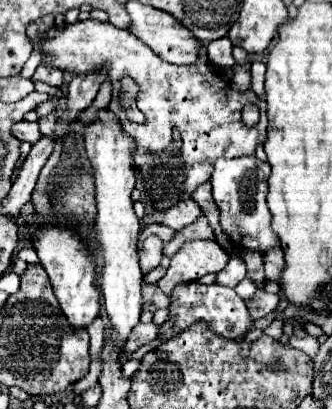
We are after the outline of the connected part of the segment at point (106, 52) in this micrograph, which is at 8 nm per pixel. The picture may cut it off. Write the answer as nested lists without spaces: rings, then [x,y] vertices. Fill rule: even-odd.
[[[96,19],[66,23],[64,27],[56,29],[50,27],[42,39],[42,63],[50,63],[52,67],[60,71],[70,71],[76,75],[86,75],[90,71],[98,71],[100,67],[108,65],[108,79],[114,85],[110,111],[120,115],[120,79],[130,77],[138,83],[138,95],[136,103],[138,109],[146,115],[144,123],[130,123],[126,117],[122,117],[122,127],[126,133],[130,133],[138,149],[134,153],[134,163],[138,167],[138,173],[144,175],[148,171],[148,157],[150,153],[162,153],[172,143],[172,129],[180,131],[182,147],[180,147],[180,159],[184,161],[186,169],[186,185],[182,187],[184,193],[192,193],[198,185],[210,181],[212,165],[216,159],[226,157],[240,157],[240,155],[254,155],[258,143],[266,143],[266,103],[256,97],[254,91],[238,93],[232,89],[228,81],[222,79],[220,73],[212,71],[208,63],[206,49],[202,47],[202,53],[198,57],[198,63],[194,65],[170,65],[168,61],[160,59],[148,45],[144,45],[136,35],[118,29],[110,23],[100,23]],[[254,103],[260,109],[260,121],[254,127],[244,125],[242,121],[242,109],[244,105]]]

